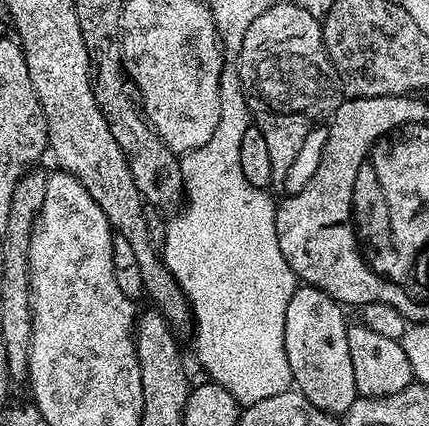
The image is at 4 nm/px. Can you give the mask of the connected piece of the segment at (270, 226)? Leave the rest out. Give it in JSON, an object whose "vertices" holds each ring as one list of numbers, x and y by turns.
{"vertices":[[227,60,224,61,223,71,219,77,219,91,221,92,221,120,217,124,217,128,213,131,213,136,209,136,209,140,205,140,205,144,201,144,201,148,196,150,191,150,189,153,182,155,179,160,179,167,181,168,181,176,183,177,183,197,185,201,182,203,181,209,178,212,180,214,172,213,171,219,167,222,167,231,163,234,163,246,161,242,161,253,163,255,163,263,169,268,169,272,177,280,177,284,185,292,185,296,191,301,191,316,193,319,193,331,195,330,195,358,197,361,203,365,203,370,208,379,212,382,216,382,221,388,225,388,228,392,232,394,234,398,239,401,240,407,246,408,257,404,257,400,265,400,268,396,281,396,281,392,292,389,293,383,291,381,291,369,289,368,289,356,285,356,285,308,289,308,289,300,293,296,297,285,297,279,293,271,289,268,289,264,285,260,285,256,281,256,281,248,279,247,279,237,277,236,277,224,275,223,275,212,277,209,276,199,270,198,270,193,267,190,258,190,253,188,253,184,249,184,249,180,245,180,245,175,241,173,241,140,245,137,245,132,253,124,253,119,251,116,251,111,247,108,247,101,243,95,243,89,241,88,241,76,239,75,239,67,234,61]]}

